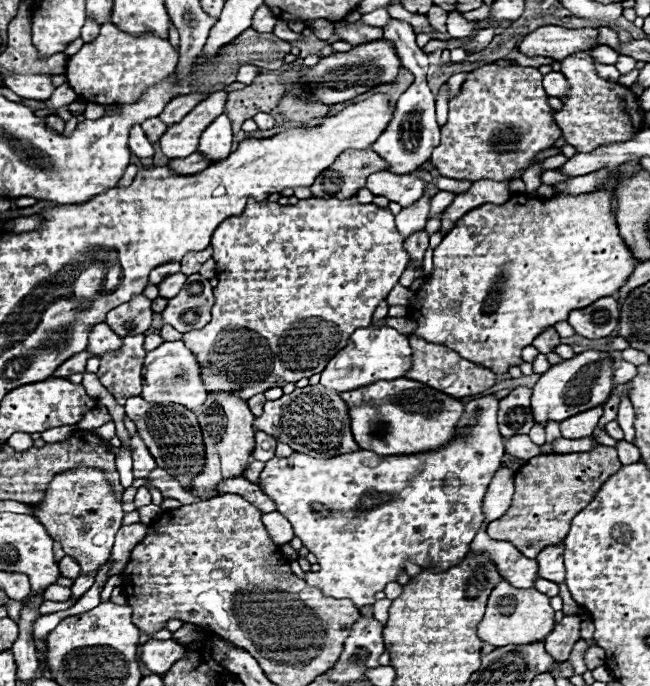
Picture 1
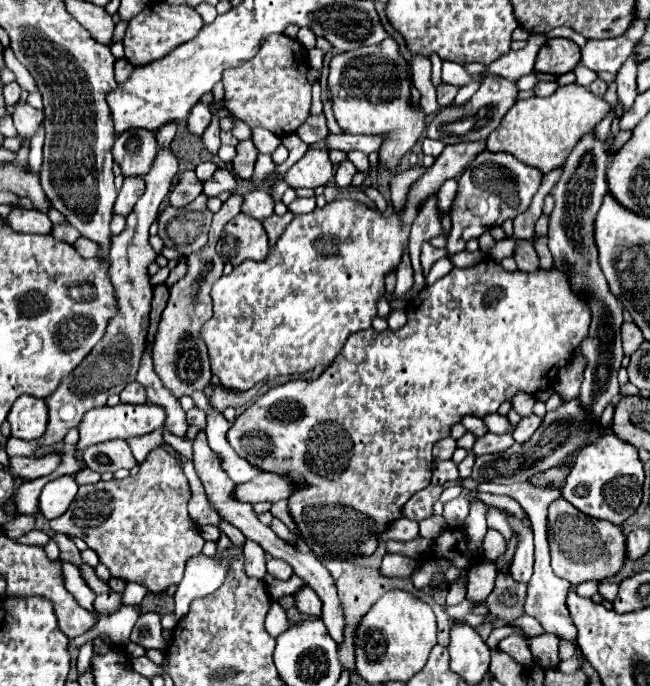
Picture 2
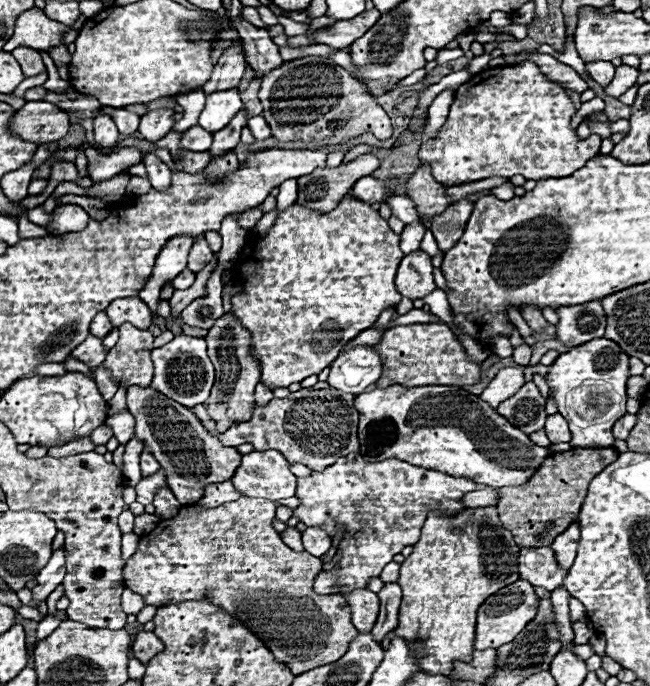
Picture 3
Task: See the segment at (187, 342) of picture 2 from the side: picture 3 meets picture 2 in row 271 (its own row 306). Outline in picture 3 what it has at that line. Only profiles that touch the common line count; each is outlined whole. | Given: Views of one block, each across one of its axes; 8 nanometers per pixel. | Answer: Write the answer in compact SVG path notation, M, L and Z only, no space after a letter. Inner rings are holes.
M216 270L206 284L206 294L202 298L192 300L192 304L186 306L180 316L188 326L208 330L214 324L214 318L220 318L222 314L224 314L224 310L222 310L222 280L220 280L220 272Z

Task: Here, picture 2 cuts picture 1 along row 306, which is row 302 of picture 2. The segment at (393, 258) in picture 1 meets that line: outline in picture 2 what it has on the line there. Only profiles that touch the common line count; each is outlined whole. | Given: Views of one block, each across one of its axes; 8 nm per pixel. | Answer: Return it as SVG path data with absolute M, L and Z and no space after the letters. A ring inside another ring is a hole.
M486 142L446 146L436 162L418 180L418 184L410 190L402 214L394 212L390 218L384 218L380 212L356 200L330 202L324 208L312 210L310 214L294 216L274 248L270 248L266 260L246 260L228 276L222 276L210 292L214 314L200 330L200 336L208 348L212 374L220 380L220 384L232 390L250 390L258 382L274 376L288 376L296 372L302 374L314 370L316 366L326 368L336 358L342 342L346 342L350 334L372 326L370 322L376 316L376 302L380 294L384 294L384 276L396 270L400 264L402 250L408 246L406 240L410 234L410 224L418 214L418 204L430 196L430 192L436 192L444 180L458 178L466 164L470 164L470 160L474 160L474 156L478 156L484 148Z

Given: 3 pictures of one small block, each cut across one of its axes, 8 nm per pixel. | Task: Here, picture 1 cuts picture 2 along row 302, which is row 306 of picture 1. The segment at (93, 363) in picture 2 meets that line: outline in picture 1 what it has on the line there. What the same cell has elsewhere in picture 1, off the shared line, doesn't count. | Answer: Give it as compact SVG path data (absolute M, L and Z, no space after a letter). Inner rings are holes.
M138 294L124 306L116 306L110 310L106 324L120 336L124 338L126 334L144 334L150 328L152 322L152 310L150 302L144 294Z

